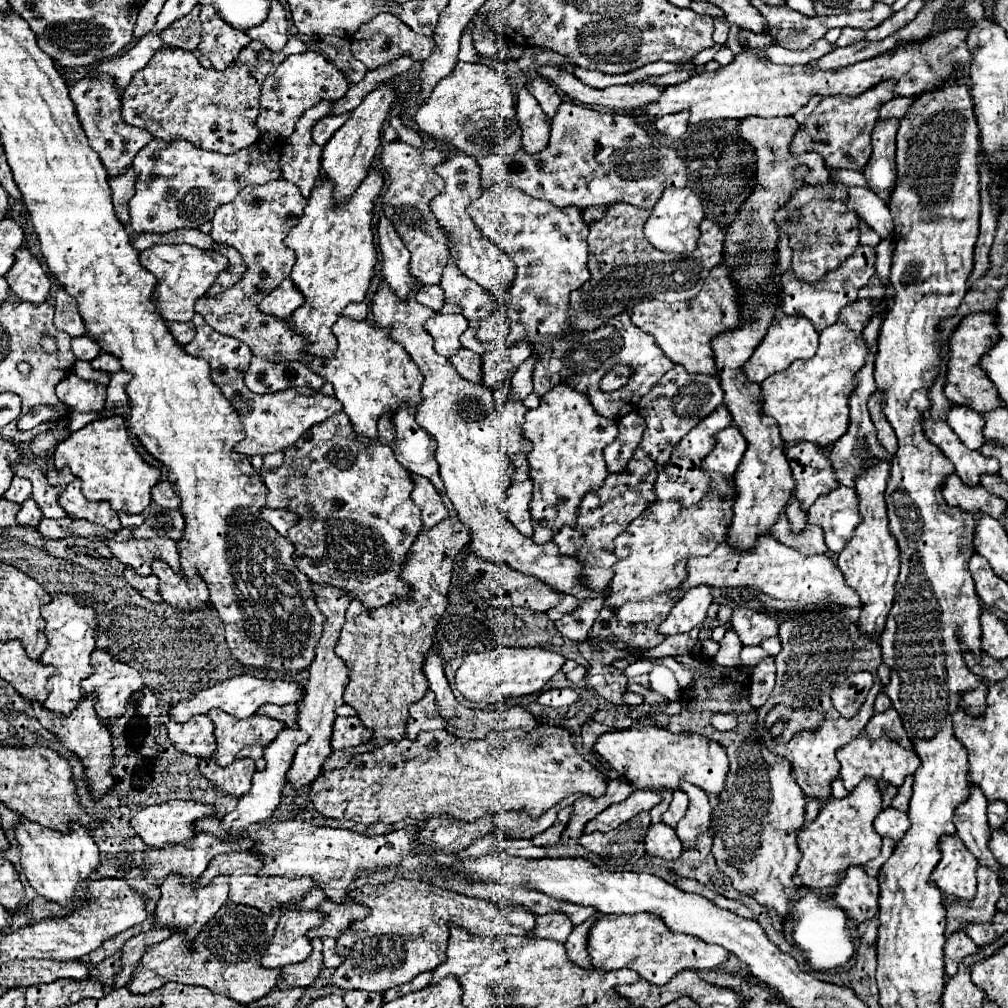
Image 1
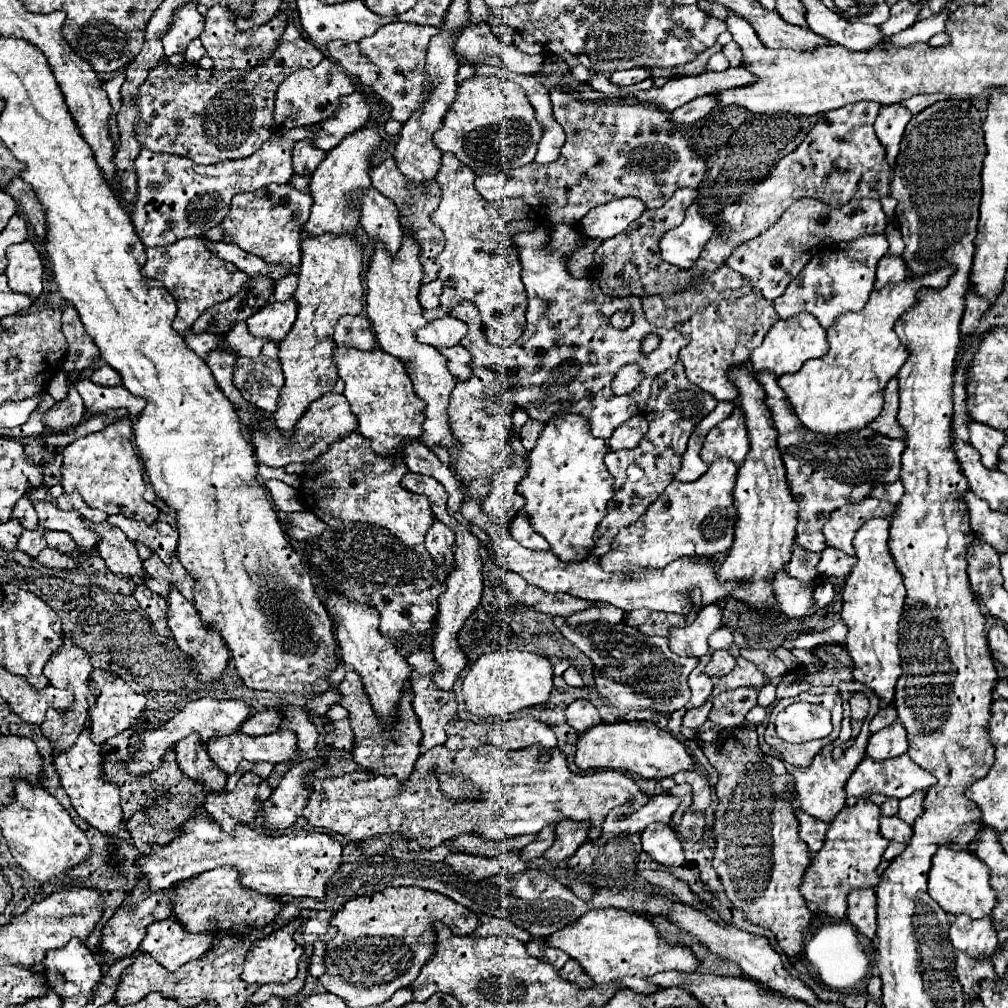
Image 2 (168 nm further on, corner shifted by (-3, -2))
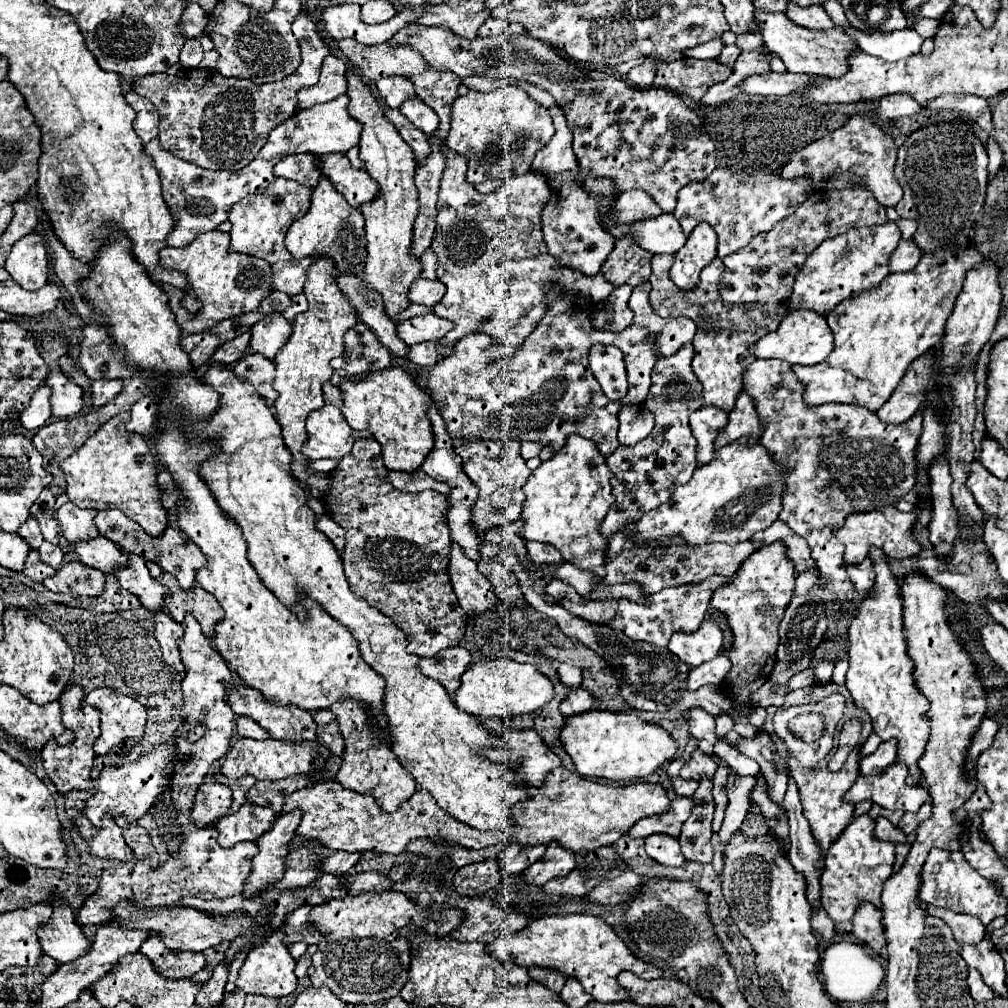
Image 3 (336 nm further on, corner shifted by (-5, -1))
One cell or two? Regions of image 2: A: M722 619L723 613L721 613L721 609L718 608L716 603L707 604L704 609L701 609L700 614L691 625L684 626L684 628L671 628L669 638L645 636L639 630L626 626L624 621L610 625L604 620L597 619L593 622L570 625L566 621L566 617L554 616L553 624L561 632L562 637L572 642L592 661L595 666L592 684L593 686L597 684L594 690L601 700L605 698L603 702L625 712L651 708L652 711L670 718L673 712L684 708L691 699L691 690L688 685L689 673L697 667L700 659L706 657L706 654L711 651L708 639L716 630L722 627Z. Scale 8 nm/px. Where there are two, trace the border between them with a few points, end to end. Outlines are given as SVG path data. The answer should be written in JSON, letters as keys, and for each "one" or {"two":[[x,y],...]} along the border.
{"A":{"two":[[668,638],[668,646],[675,653],[681,656],[700,658]]}}

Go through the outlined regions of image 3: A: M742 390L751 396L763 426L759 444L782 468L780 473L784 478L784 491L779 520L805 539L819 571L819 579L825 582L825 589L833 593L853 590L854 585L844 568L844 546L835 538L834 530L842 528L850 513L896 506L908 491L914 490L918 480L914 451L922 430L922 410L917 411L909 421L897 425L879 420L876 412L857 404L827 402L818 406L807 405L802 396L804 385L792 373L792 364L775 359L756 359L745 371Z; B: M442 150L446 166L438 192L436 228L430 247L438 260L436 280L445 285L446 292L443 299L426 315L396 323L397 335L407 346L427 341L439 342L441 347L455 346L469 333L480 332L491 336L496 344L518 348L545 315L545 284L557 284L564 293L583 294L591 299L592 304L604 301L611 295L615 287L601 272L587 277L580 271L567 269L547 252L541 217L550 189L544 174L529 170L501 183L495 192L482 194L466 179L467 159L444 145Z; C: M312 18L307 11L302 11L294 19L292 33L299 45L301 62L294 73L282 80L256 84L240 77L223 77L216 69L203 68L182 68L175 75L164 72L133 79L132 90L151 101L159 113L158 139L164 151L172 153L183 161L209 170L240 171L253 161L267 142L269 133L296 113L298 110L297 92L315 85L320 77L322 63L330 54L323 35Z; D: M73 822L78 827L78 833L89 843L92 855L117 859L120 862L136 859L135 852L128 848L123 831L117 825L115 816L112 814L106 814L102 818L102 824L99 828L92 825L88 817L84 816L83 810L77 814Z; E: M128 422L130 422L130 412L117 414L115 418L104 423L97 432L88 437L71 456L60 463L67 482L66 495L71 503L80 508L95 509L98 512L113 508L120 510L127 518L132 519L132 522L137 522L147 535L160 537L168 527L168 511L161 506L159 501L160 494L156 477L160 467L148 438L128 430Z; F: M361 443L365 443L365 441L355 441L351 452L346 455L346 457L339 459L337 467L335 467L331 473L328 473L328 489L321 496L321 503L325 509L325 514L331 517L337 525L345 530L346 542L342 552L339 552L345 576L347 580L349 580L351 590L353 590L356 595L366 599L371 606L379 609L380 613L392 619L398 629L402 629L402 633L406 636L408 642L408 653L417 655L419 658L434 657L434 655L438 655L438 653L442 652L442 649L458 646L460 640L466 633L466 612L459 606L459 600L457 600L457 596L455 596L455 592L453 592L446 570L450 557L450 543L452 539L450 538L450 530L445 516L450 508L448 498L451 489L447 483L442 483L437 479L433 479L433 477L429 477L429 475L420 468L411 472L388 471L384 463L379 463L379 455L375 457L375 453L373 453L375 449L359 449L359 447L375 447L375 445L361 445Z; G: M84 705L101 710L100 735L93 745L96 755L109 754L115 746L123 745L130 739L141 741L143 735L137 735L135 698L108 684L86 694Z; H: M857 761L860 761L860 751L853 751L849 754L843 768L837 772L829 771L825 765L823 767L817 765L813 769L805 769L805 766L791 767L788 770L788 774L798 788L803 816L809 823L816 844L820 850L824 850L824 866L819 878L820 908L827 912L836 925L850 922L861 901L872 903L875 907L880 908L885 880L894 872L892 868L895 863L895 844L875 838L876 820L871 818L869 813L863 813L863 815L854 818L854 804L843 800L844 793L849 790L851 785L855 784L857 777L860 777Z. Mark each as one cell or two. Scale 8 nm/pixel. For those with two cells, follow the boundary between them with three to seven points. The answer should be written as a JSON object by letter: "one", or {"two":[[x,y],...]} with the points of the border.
{"A":"one","B":{"two":[[431,311],[438,316],[448,319],[453,325],[437,341]]},"C":"one","D":"one","E":"one","F":{"two":[[389,471],[386,479],[398,490],[419,492],[431,489],[439,491],[447,498]]},"G":"one","H":{"two":[[853,817],[838,835],[826,852]]}}

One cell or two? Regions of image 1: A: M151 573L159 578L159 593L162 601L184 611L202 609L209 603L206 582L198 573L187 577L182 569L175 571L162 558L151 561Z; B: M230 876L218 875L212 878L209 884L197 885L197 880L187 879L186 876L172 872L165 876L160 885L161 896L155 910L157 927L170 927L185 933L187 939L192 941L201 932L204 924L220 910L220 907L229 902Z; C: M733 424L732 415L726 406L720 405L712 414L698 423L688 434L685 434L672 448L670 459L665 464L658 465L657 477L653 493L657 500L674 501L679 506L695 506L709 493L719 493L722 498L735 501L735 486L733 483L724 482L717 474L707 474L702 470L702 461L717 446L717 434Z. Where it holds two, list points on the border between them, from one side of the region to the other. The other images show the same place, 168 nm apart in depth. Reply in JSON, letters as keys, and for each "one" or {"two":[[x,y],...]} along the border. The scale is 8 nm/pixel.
{"A":"one","B":"one","C":"one"}

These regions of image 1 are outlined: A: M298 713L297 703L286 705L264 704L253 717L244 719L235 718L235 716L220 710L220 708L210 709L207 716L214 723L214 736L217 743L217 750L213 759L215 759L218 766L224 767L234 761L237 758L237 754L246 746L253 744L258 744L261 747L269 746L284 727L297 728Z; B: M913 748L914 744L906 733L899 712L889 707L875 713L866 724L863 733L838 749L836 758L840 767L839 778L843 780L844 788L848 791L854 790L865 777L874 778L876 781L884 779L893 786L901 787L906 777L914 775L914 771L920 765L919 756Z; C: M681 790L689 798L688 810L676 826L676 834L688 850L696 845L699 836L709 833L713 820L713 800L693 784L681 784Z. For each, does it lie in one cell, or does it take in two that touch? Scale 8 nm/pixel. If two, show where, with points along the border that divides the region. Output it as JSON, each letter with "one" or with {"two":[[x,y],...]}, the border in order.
{"A":{"two":[[257,713],[275,717],[285,726]]},"B":{"two":[[863,733],[870,738],[878,736],[892,737],[905,748],[912,749]]},"C":"one"}

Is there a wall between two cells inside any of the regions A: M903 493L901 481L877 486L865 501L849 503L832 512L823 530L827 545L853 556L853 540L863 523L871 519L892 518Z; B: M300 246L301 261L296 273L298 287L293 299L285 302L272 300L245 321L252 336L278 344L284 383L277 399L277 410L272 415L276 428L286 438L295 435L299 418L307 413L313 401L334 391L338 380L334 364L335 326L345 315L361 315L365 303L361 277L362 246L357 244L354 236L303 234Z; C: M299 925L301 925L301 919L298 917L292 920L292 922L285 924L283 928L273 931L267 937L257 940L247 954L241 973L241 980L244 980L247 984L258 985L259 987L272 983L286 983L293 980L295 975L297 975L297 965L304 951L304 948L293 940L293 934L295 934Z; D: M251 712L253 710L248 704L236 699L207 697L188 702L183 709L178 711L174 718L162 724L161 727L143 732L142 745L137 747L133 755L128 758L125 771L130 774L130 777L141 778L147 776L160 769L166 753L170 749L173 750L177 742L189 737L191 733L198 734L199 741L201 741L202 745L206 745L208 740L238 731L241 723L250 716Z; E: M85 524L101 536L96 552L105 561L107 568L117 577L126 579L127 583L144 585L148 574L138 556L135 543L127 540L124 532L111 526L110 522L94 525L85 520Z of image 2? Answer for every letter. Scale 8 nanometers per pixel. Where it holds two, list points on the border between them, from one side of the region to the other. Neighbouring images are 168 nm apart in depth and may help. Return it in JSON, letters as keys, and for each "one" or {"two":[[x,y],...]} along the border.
{"A":{"two":[[870,497],[888,500],[895,507]]},"B":{"two":[[294,298],[297,306],[296,318],[279,345]]},"C":"one","D":"one","E":"one"}

